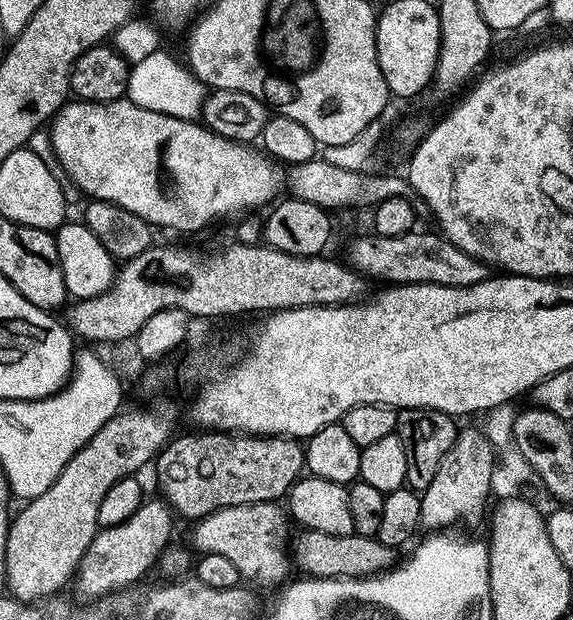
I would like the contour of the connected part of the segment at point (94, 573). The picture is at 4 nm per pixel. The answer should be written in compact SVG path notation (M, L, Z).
M160 498L146 500L125 523L100 528L91 540L75 576L81 596L97 599L137 582L156 566L163 550L172 542L174 512Z

